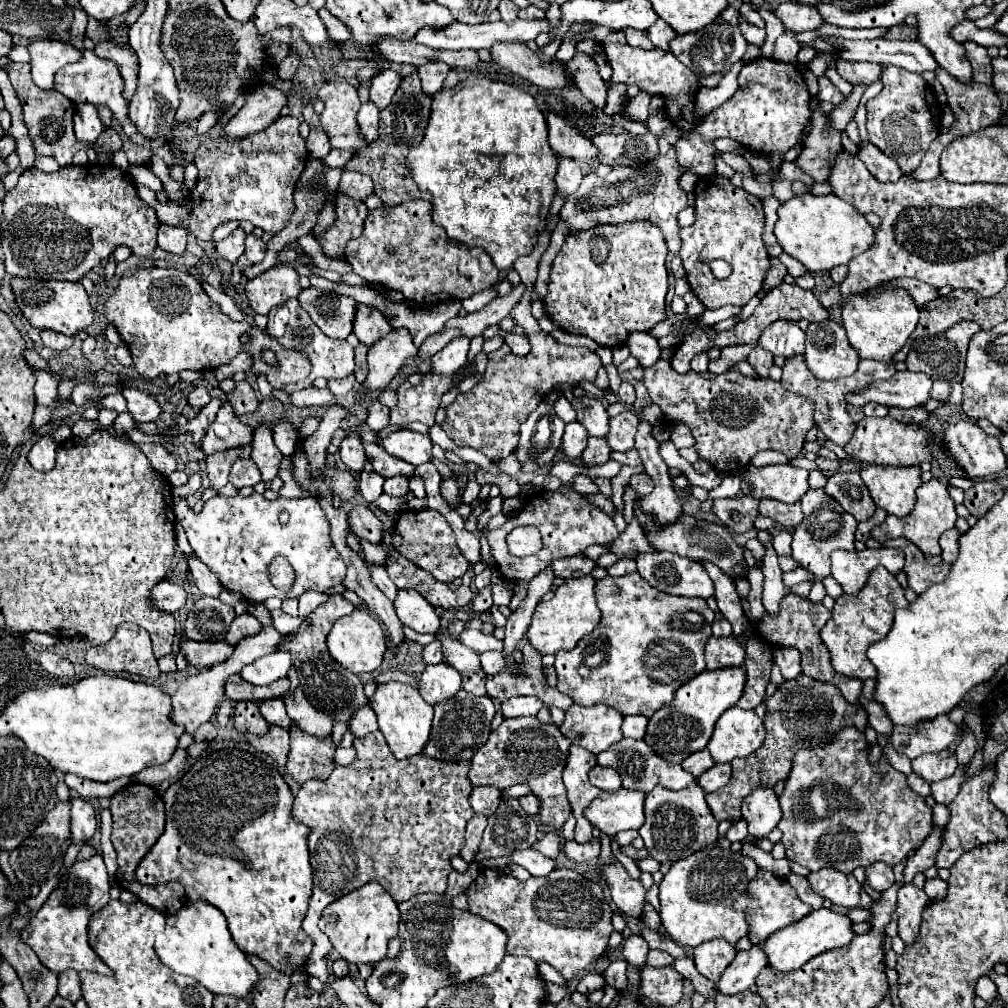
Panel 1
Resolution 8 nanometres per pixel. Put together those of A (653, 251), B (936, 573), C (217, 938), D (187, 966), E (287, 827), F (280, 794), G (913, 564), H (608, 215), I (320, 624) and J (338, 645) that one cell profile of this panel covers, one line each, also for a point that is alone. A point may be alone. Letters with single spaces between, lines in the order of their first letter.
A
B G
C D
E F
H
I
J

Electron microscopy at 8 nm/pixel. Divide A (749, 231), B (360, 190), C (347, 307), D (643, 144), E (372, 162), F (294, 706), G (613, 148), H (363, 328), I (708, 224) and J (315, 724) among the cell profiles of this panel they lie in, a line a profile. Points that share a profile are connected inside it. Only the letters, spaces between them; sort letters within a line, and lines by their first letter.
A I
B
C
D G
E
F J
H

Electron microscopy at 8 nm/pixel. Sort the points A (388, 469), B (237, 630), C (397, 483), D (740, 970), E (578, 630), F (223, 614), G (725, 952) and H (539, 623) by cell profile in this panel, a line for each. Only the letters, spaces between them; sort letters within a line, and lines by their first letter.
A
B
C
D
E H
F
G

